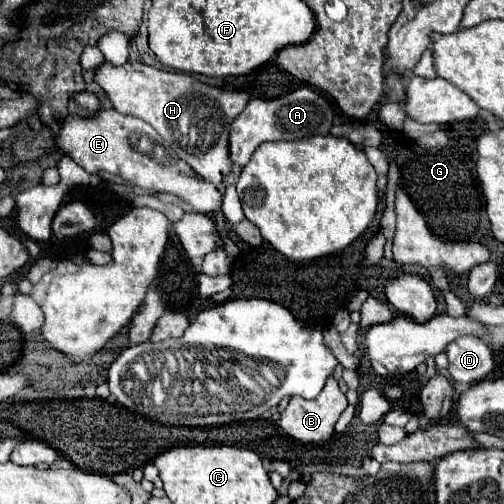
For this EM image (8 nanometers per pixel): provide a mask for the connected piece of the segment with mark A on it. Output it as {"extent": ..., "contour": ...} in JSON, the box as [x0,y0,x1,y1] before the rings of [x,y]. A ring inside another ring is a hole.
{"extent":[229,87,333,167],"contour":[[[301,87],[277,99],[251,99],[247,107],[231,123],[229,131],[229,157],[233,165],[245,167],[253,151],[265,141],[291,141],[309,135],[327,135],[333,121],[333,109],[329,101],[309,87]]]}

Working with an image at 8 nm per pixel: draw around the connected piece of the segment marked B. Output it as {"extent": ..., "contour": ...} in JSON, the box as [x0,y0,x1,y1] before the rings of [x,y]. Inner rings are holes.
{"extent":[279,377,347,443],"contour":[[[331,377],[325,383],[325,387],[319,393],[319,397],[315,397],[311,401],[299,399],[299,397],[291,397],[287,409],[281,413],[279,427],[291,439],[295,439],[295,441],[301,441],[301,443],[323,443],[323,441],[329,441],[331,439],[333,429],[335,429],[335,423],[337,423],[337,419],[339,419],[339,415],[343,413],[345,407],[347,407],[347,397],[339,391],[337,381]]]}

